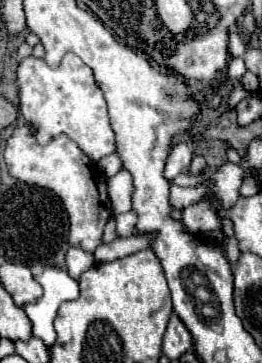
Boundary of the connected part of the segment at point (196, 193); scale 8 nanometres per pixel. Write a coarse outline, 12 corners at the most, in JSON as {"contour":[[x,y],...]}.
{"contour":[[207,183],[187,188],[171,184],[169,203],[186,208],[203,198]]}

